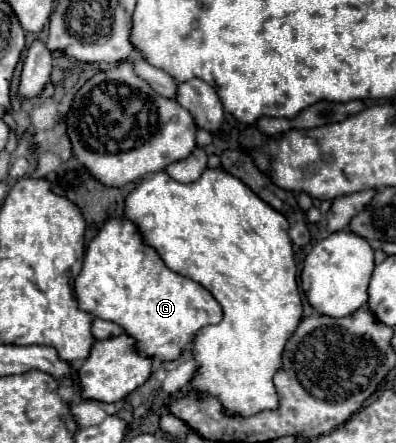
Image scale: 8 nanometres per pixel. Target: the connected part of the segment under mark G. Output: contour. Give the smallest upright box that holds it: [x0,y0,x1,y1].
[75,218,221,360]

